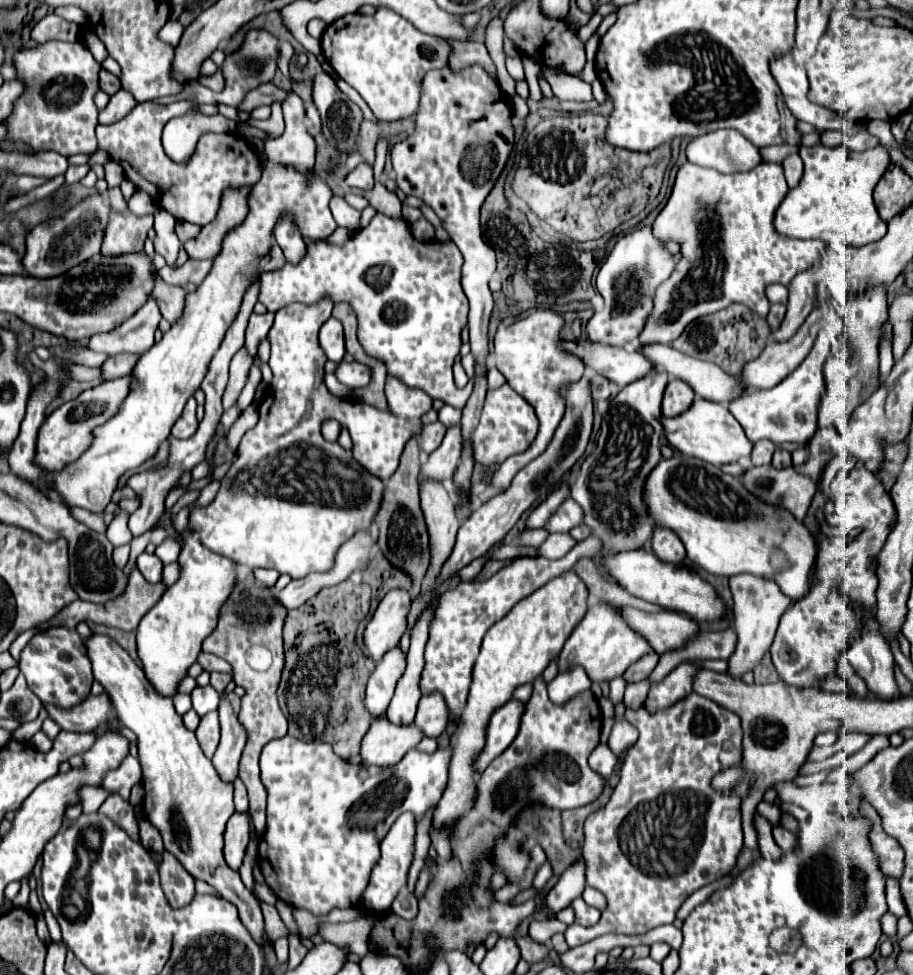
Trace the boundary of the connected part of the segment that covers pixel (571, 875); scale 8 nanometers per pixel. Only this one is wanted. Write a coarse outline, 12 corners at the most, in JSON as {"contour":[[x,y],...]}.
{"contour":[[583,859],[569,867],[545,895],[539,919],[569,907],[585,889]]}

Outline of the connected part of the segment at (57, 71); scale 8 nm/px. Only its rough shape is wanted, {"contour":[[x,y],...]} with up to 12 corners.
{"contour":[[83,43],[15,55],[9,139],[97,151],[101,65]]}

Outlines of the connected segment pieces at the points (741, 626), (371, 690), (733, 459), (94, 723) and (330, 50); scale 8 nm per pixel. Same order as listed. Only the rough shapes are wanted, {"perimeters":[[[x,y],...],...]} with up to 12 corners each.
{"perimeters":[[[729,577],[737,619],[727,675],[769,651],[791,601],[773,581]],[[397,647],[385,653],[369,677],[365,709],[385,715],[395,683],[405,671]],[[695,399],[661,417],[669,443],[713,463],[749,457],[753,443],[723,403]],[[109,695],[65,711],[45,705],[63,731],[91,733],[113,717]],[[377,7],[323,31],[335,73],[381,121],[415,115],[447,41]]]}

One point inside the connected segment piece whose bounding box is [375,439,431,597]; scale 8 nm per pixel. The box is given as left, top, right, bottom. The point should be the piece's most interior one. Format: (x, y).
(402, 537)

